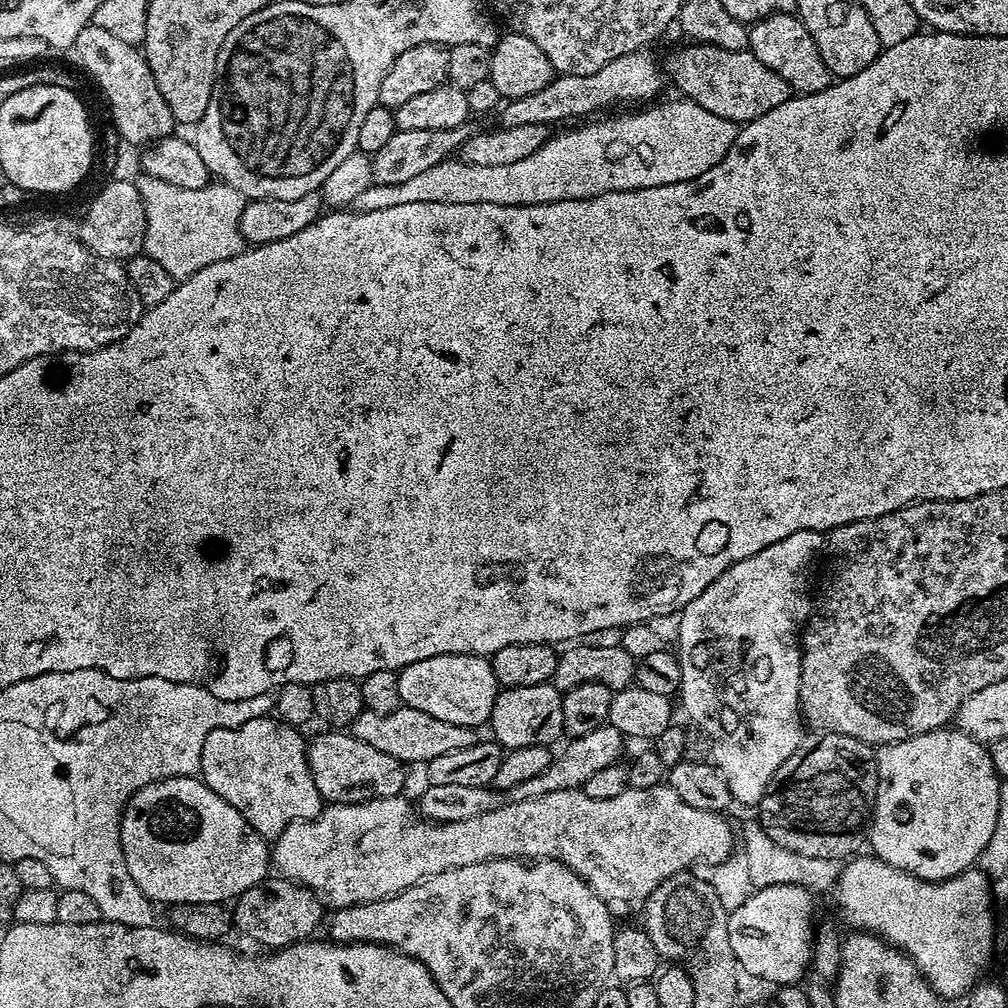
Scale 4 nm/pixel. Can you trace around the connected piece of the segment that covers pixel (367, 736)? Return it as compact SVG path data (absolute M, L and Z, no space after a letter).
M401 706L394 714L379 716L367 710L360 713L354 725L354 735L362 742L374 746L374 750L382 750L382 754L390 754L405 765L427 765L429 760L438 758L438 754L450 754L450 750L466 750L466 746L474 746L478 739L475 728L454 726L454 722L438 722L431 714L422 714L422 710L414 710Z

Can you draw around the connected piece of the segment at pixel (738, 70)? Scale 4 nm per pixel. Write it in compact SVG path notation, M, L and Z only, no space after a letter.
M685 43L685 48L676 48L662 60L662 72L672 79L677 93L694 101L702 110L718 114L718 118L733 120L737 126L782 106L790 98L787 82L774 70L764 66L749 50L722 50L722 46L713 44Z

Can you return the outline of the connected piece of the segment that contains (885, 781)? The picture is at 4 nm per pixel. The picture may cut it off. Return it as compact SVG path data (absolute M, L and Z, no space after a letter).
M955 727L935 728L933 732L918 734L914 738L906 738L893 744L883 745L876 752L876 773L878 774L878 786L876 787L876 807L872 811L870 821L870 848L872 844L871 851L879 860L885 860L890 866L923 880L948 880L952 876L957 876L959 872L969 871L979 861L982 850L986 850L990 834L994 834L994 826L998 822L998 798L1000 797L1001 781L1001 777L996 775L991 751L985 745Z

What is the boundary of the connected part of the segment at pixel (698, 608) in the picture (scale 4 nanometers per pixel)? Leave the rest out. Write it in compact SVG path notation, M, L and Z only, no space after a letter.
M798 530L798 534L790 534L790 538L782 538L782 542L774 542L774 546L766 546L766 550L758 550L758 554L754 554L750 558L742 558L742 562L734 562L734 566L730 566L721 576L714 578L714 582L710 582L710 586L706 586L706 590L702 590L702 594L698 594L698 598L694 598L694 602L687 604L680 612L682 630L678 641L678 659L682 670L682 682L680 683L678 700L684 703L684 708L688 711L689 718L692 719L691 723L712 739L711 763L722 774L732 799L737 805L759 805L760 799L768 791L774 774L780 769L782 762L786 762L786 758L790 758L790 754L794 754L794 750L798 750L800 745L802 739L802 731L800 732L800 724L802 728L800 710L802 640L798 635L798 628L796 632L796 623L799 622L800 616L802 620L812 613L814 596L812 592L808 593L808 571L812 568L812 559L815 558L816 551L819 548L823 549L825 544L825 533L814 530Z

